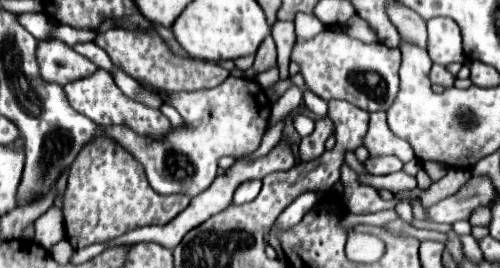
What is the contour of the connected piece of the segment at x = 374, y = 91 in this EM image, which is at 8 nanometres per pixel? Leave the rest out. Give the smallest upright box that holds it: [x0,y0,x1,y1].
[290,26,400,112]

